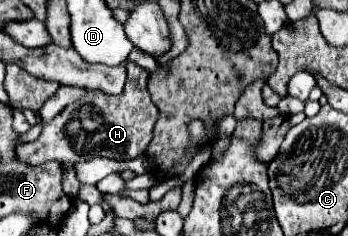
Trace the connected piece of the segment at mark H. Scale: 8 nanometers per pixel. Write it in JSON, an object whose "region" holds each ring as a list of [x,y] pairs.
{"region":[[[126,61],[126,85],[120,95],[108,95],[104,91],[84,89],[84,97],[58,113],[52,121],[42,127],[42,133],[36,141],[18,145],[18,159],[30,165],[38,165],[44,161],[60,161],[62,165],[74,167],[80,161],[88,161],[90,157],[108,157],[108,159],[134,159],[142,155],[152,139],[154,123],[158,121],[158,107],[152,103],[148,95],[148,77],[150,73],[136,65],[134,61]]]}

